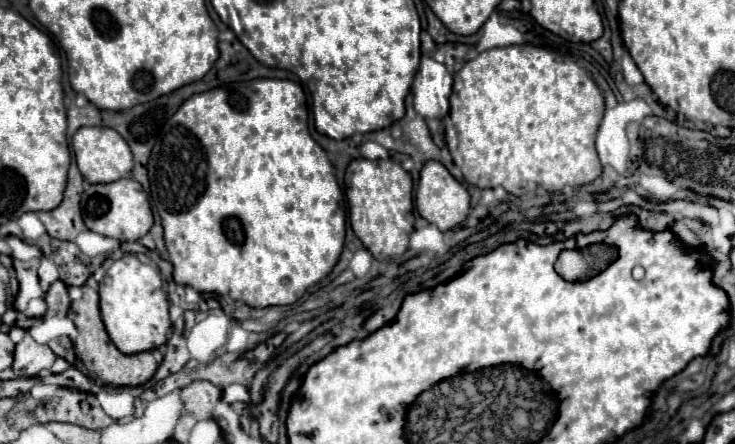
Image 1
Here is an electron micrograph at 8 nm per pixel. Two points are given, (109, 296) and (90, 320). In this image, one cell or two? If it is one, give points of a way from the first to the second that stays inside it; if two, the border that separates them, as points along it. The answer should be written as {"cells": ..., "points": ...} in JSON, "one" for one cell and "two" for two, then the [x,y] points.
{"cells":"two","points":[[100,306],[101,317],[108,336],[120,352],[127,355],[140,354],[140,352],[147,351],[154,352]]}

